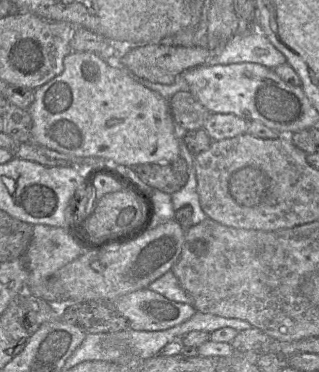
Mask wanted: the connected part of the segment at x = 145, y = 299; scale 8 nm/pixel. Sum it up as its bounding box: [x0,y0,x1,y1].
[106,288,196,331]

